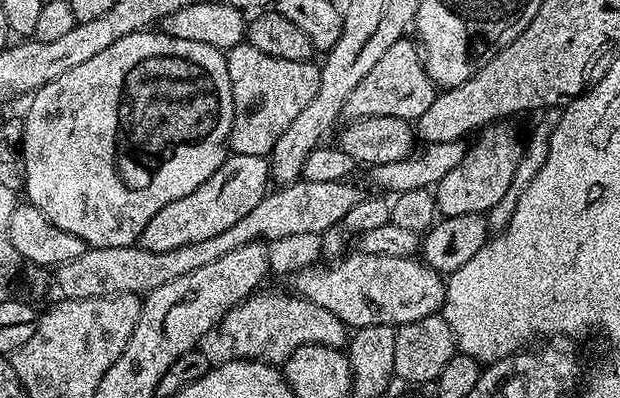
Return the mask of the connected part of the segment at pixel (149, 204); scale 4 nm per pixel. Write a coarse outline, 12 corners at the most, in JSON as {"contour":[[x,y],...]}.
{"contour":[[132,32],[32,93],[23,196],[91,248],[225,161],[226,53]]}

